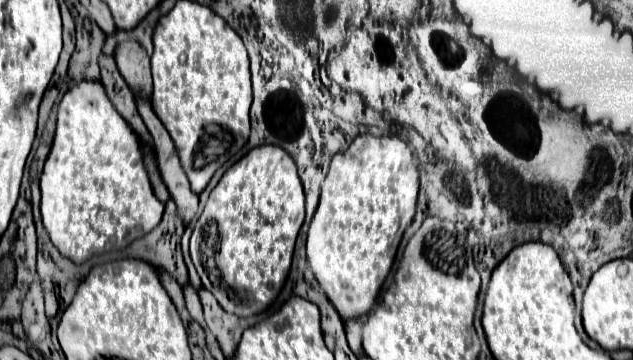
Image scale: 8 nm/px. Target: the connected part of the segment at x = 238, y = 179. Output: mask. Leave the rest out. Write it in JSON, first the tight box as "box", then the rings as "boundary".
{"box":[196,146,304,318],"boundary":[[[258,146],[250,150],[242,160],[238,160],[232,168],[224,172],[216,188],[210,192],[210,198],[196,226],[206,226],[208,222],[214,222],[218,226],[220,246],[214,260],[220,272],[220,280],[212,282],[206,276],[206,270],[200,266],[204,288],[210,290],[220,302],[220,306],[230,314],[236,314],[242,318],[260,314],[278,296],[288,276],[292,254],[294,254],[294,242],[304,222],[304,192],[302,192],[302,184],[300,184],[292,156],[280,146]]]}

